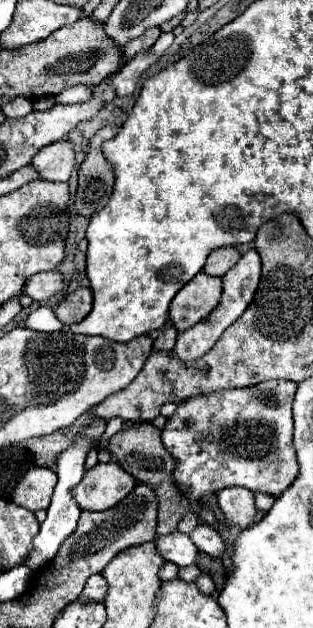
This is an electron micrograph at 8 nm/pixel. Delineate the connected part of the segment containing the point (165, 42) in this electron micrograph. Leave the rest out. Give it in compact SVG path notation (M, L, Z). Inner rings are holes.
M162 32L160 38L156 40L156 44L146 50L146 52L140 52L136 54L114 78L112 78L112 84L116 86L116 94L121 97L130 96L135 91L142 72L152 66L162 54L164 50L172 44L174 40L174 34L172 32ZM130 90L130 92L128 92Z

